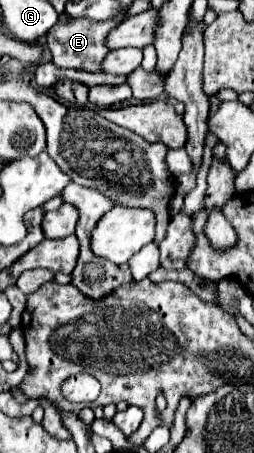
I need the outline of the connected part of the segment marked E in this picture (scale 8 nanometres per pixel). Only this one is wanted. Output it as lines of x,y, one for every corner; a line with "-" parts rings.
87,18
79,20
67,20
67,22
57,22
49,32
47,32
47,46
53,54
53,64
59,68
77,68
77,70
87,70
87,72
99,72
99,64
105,58
109,50
105,50
105,34
113,26
117,26
121,20
107,20
107,22
93,22

